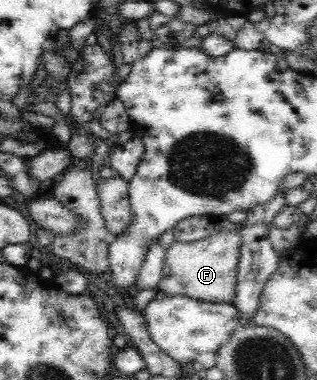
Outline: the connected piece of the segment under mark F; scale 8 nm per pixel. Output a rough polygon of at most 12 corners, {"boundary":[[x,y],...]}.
{"boundary":[[241,229],[174,241],[158,291],[233,304]]}

